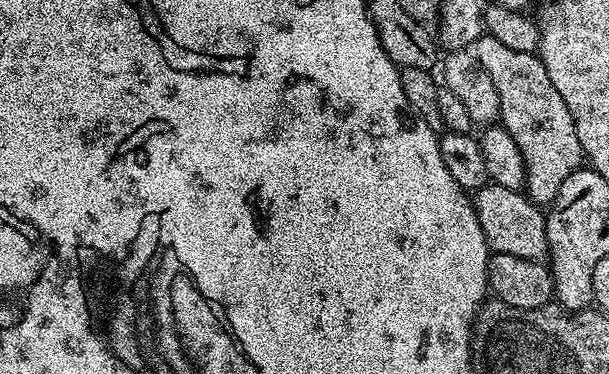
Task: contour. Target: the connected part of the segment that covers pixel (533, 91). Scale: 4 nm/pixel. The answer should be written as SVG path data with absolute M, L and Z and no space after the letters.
M487 33L476 40L474 54L482 69L490 73L494 89L498 89L499 122L510 133L510 137L514 137L522 153L522 161L526 165L524 186L528 198L537 205L552 204L566 177L581 170L585 158L578 141L574 117L570 117L566 101L562 101L558 89L554 89L554 81L550 81L550 73L546 73L539 54L509 49L502 45L502 41L498 41L498 37Z

